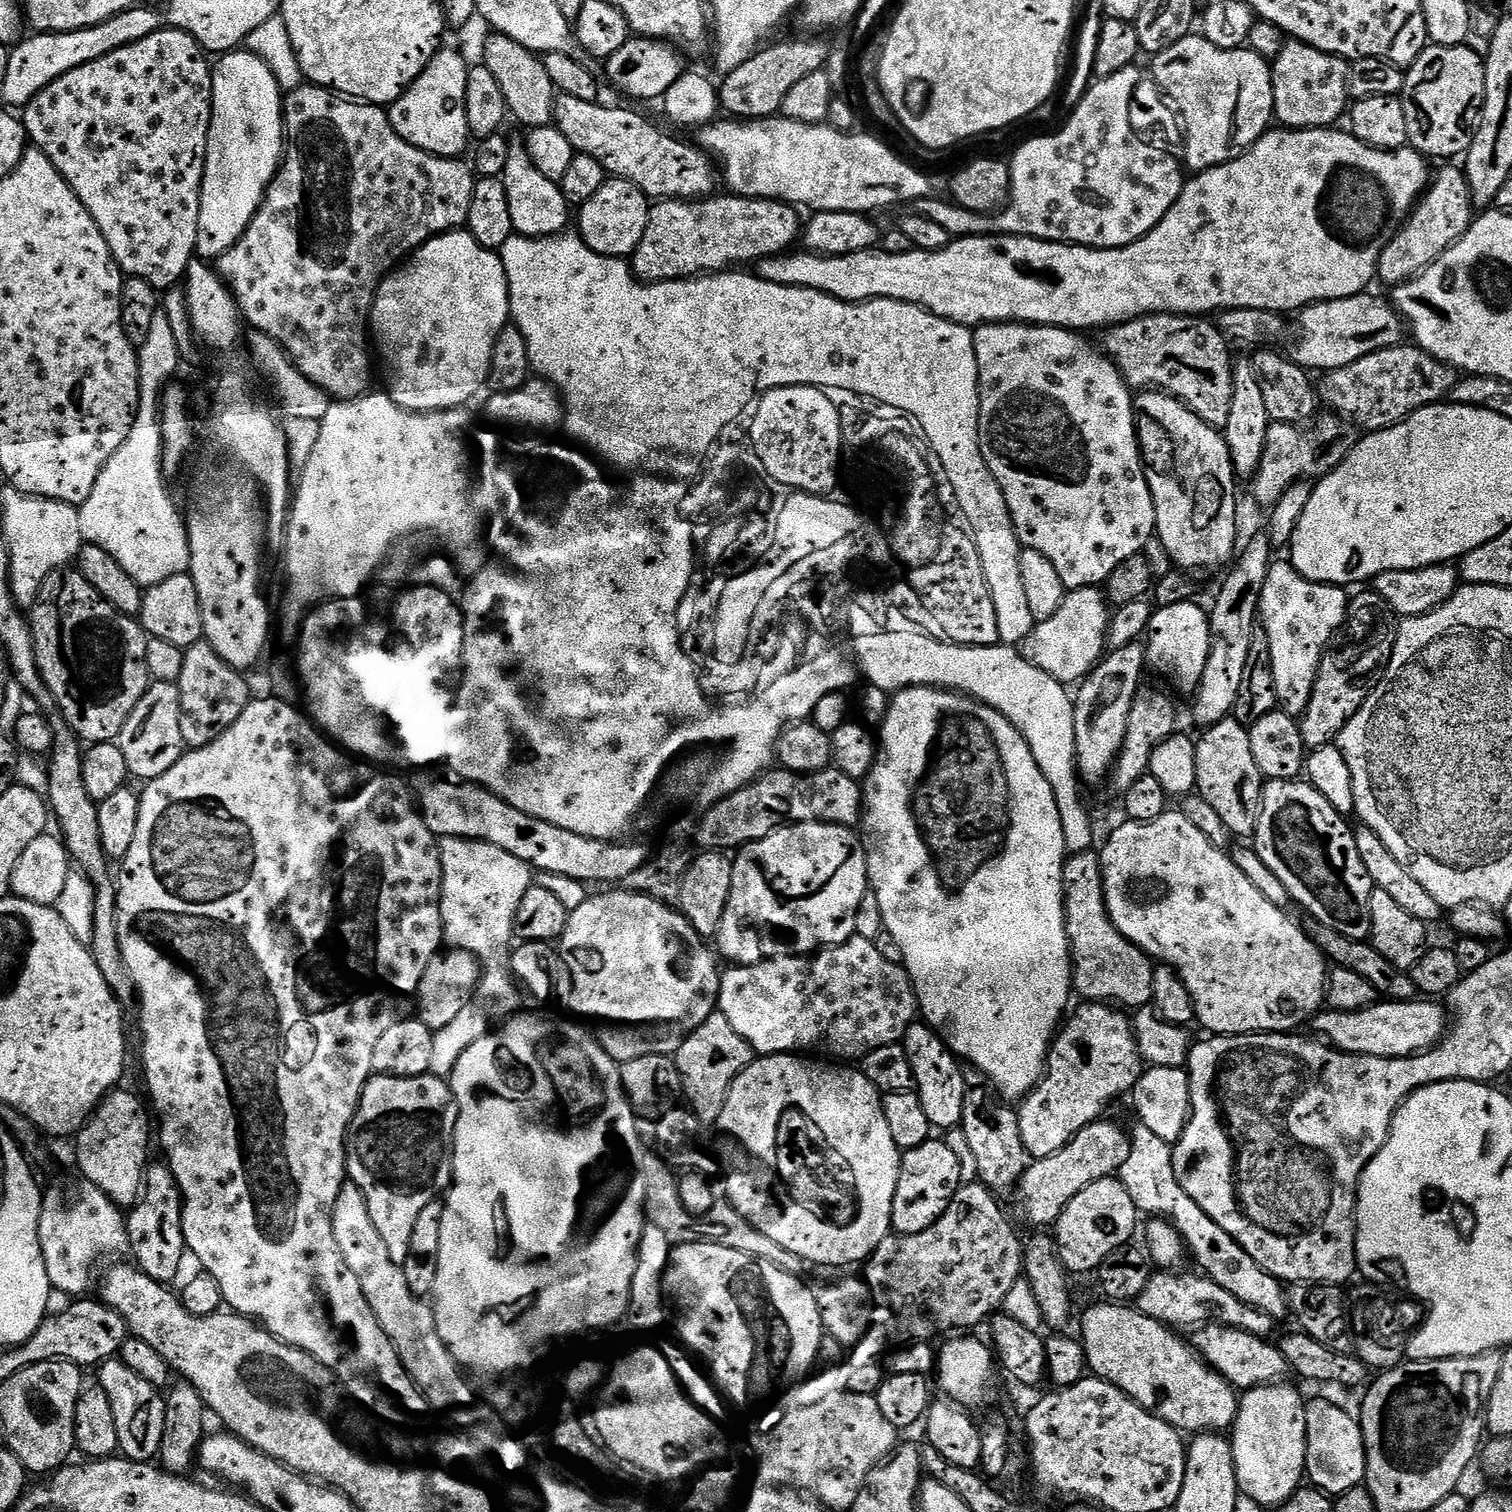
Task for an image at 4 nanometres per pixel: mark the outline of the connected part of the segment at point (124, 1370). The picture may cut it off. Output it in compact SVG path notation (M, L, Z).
M113 1358L99 1365L99 1387L110 1398L110 1410L114 1410L114 1426L118 1426L119 1451L129 1460L152 1462L160 1455L162 1426L164 1425L164 1396L146 1378L138 1378L130 1366Z

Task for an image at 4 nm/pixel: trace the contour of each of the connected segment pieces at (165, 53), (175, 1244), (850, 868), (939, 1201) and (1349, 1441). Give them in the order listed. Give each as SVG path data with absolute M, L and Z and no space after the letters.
M167 26L106 58L62 74L22 109L29 141L54 162L102 230L106 246L125 277L137 276L157 290L175 289L196 256L200 191L212 117L210 60L190 34Z
M149 1163L144 1174L142 1195L131 1205L126 1216L128 1241L135 1267L150 1278L154 1278L154 1282L165 1286L171 1285L173 1283L171 1280L179 1274L180 1267L184 1264L184 1256L186 1260L184 1235L180 1225L181 1207L180 1189L176 1187L176 1179L167 1163Z
M806 822L805 824L790 824L776 829L766 838L753 844L746 844L735 853L732 862L732 881L730 882L730 898L726 902L726 912L722 914L722 922L718 926L714 937L715 947L720 947L719 955L725 956L733 965L757 964L763 960L771 960L774 956L789 954L812 954L821 948L833 944L846 942L851 936L856 935L854 918L858 914L858 902L870 890L868 883L868 860L864 856L864 846L861 837L851 828L844 828L841 824L823 824L822 822Z
M930 1138L922 1146L907 1149L900 1158L898 1186L894 1190L894 1206L892 1207L893 1233L902 1236L922 1234L922 1230L930 1230L946 1214L946 1206L954 1198L961 1186L960 1159L954 1150L943 1140Z
M1311 1400L1305 1403L1306 1410L1306 1476L1311 1487L1319 1488L1335 1498L1346 1490L1364 1484L1366 1450L1360 1421L1332 1400Z

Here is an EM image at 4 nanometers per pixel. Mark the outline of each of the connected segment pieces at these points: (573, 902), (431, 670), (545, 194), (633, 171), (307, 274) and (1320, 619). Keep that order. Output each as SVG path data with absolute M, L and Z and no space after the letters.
M453 836L439 841L440 861L442 862L442 882L440 883L440 917L444 927L443 943L448 948L461 948L467 952L504 952L509 951L514 937L514 913L522 894L533 883L550 890L562 901L566 910L573 912L588 899L589 889L574 878L562 878L562 874L536 872L526 862L498 850L481 840L463 840Z
M412 586L404 592L396 601L392 604L392 609L389 612L371 612L366 605L363 604L363 599L360 598L337 598L335 600L330 600L327 602L321 602L309 611L308 615L304 617L302 621L302 627L298 633L298 645L300 644L300 657L297 658L296 662L294 660L295 667L300 667L300 674L298 672L298 680L302 685L302 696L304 694L305 698L308 699L308 708L306 707L306 712L309 717L314 721L317 728L321 732L327 734L341 749L347 750L353 757L363 758L368 762L375 762L380 766L388 766L384 764L404 764L409 760L410 763L416 764L415 766L432 766L437 762L444 760L444 739L446 738L446 718L450 714L452 705L454 703L454 688L453 685L448 685L448 683L453 683L454 677L461 671L462 661L464 658L464 614L459 603L456 604L451 595L447 592L443 592L440 588L426 588L423 586Z
M509 143L506 170L502 179L506 186L506 202L510 206L513 233L521 236L550 236L569 227L570 205L562 194L559 183L546 178L546 174L538 171L538 166L534 166L534 161L530 159L527 147L523 143Z
M565 92L559 93L556 99L552 102L552 119L554 126L558 130L562 130L562 134L566 134L566 138L570 141L570 146L578 154L590 154L590 158L598 158L598 162L602 162L605 173L609 177L617 180L625 180L626 182L634 182L634 186L638 186L638 190L642 190L644 195L651 198L653 201L659 202L662 200L695 200L697 198L707 198L717 191L716 180L718 184L718 176L712 173L713 161L695 143L687 144L684 140L675 140L672 136L667 136L662 129L656 124L651 124L648 120L643 120L636 112L631 112L628 108L607 108L606 105L600 104L596 100L583 100L582 98L574 98Z
M307 82L299 88L293 88L283 97L284 130L286 133L286 147L276 177L264 192L264 200L254 214L250 226L230 246L230 250L223 252L218 258L218 271L221 280L227 284L236 305L240 308L240 315L246 321L249 329L256 329L262 334L268 334L286 353L292 364L305 375L306 378L321 388L328 396L336 400L355 400L369 391L368 383L372 380L372 360L368 357L370 345L370 313L372 299L380 289L380 282L397 267L405 258L412 255L417 248L421 248L427 240L440 236L444 232L460 230L468 223L470 202L474 194L477 177L473 169L463 159L451 156L435 156L429 152L418 150L410 146L392 129L388 121L387 111L375 104L365 104L359 100L345 98L327 88L317 88L315 84Z
M1273 563L1262 586L1258 613L1270 638L1270 658L1274 670L1274 690L1279 707L1301 717L1310 702L1318 666L1325 659L1324 647L1336 631L1343 629L1348 614L1349 593L1334 584L1316 584L1306 579L1291 563Z

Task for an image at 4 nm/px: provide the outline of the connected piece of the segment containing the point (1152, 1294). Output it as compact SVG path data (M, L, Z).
M1156 1270L1153 1271L1150 1282L1146 1286L1146 1290L1142 1290L1142 1294L1134 1301L1134 1307L1137 1312L1146 1314L1150 1318L1159 1320L1162 1324L1167 1324L1176 1330L1184 1330L1180 1328L1192 1328L1203 1326L1205 1324L1217 1323L1227 1324L1230 1328L1241 1328L1247 1332L1252 1332L1255 1336L1271 1337L1273 1317L1268 1316L1258 1309L1250 1307L1246 1302L1242 1302L1238 1298L1234 1298L1234 1294L1230 1294L1230 1290L1222 1290L1222 1286L1218 1286L1213 1280L1208 1279L1203 1274L1195 1274L1191 1276L1188 1272L1176 1272L1180 1270Z

